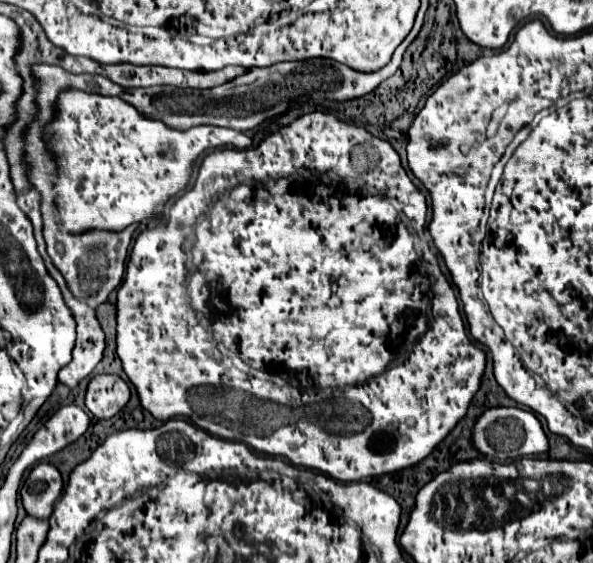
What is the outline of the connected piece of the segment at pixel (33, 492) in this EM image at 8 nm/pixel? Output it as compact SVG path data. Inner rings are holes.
M38 463L20 489L26 513L38 519L48 519L54 503L62 495L62 487L64 481L60 471L52 463Z

